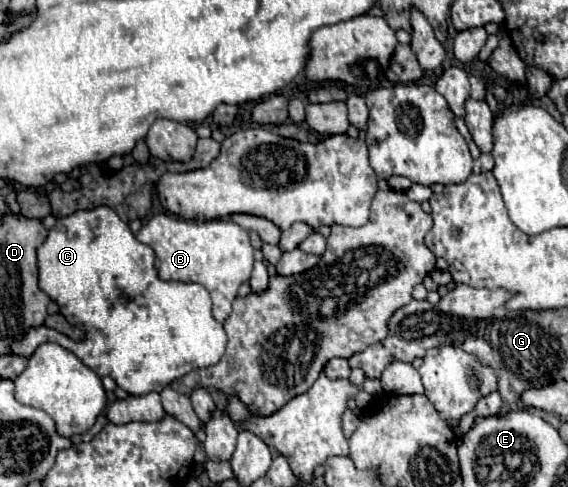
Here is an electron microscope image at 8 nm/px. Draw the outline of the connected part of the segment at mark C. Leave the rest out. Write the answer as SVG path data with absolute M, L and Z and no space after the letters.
M109 207L75 211L55 221L45 243L37 249L39 287L59 305L61 315L91 339L89 357L83 359L97 375L109 375L131 395L161 391L193 369L217 365L227 347L227 335L211 315L211 299L197 283L161 281L155 271L155 253L139 243L129 225Z

